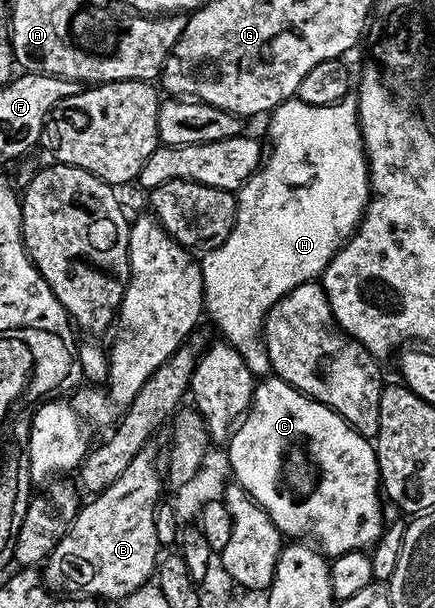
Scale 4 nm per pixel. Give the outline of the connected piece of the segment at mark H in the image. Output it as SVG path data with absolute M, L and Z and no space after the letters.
M346 96L334 105L315 107L296 99L284 101L268 114L269 120L269 141L273 146L269 149L269 158L262 160L252 175L245 181L245 186L237 193L237 218L231 235L219 247L208 250L200 258L201 274L203 275L203 291L205 292L204 312L217 323L217 329L222 338L243 355L243 363L248 365L258 364L258 360L266 358L265 342L263 340L263 322L266 313L273 308L273 304L283 295L287 295L295 287L303 283L320 278L321 272L327 267L327 263L333 258L342 245L352 237L361 218L365 215L365 206L371 200L369 187L369 163L365 160L365 147L361 143L361 128L357 125L357 101L352 96Z

